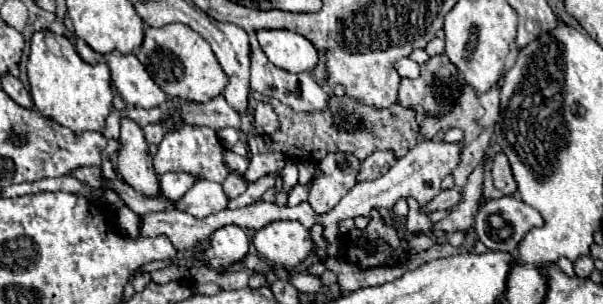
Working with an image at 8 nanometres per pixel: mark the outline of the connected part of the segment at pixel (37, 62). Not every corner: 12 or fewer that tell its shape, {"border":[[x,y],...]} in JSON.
{"border":[[38,30],[26,72],[44,116],[102,132],[110,68]]}

